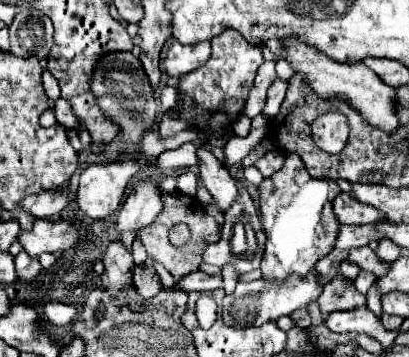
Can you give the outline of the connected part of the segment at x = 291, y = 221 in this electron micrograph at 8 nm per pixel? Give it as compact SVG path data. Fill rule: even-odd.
M285 156L285 164L279 172L265 178L259 184L261 192L261 218L267 236L265 254L261 260L263 280L285 284L293 274L307 276L313 264L331 252L337 236L337 218L333 212L333 198L341 192L335 180L311 178L305 172L299 156Z

